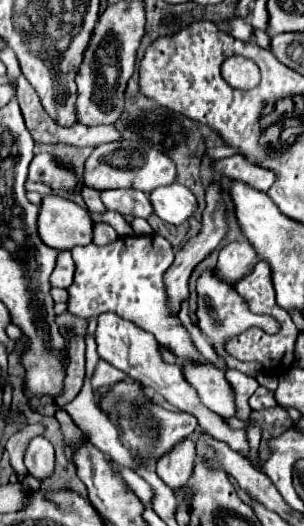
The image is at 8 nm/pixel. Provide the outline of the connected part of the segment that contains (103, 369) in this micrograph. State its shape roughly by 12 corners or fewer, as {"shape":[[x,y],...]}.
{"shape":[[105,361],[97,363],[93,389],[113,385],[127,375]]}

